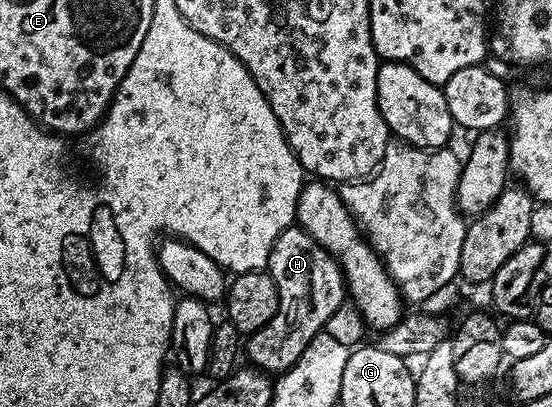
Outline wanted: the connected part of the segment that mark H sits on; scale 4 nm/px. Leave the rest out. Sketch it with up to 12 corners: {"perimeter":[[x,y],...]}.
{"perimeter":[[300,226],[275,238],[279,310],[248,333],[262,373],[299,362],[346,303],[336,256]]}

